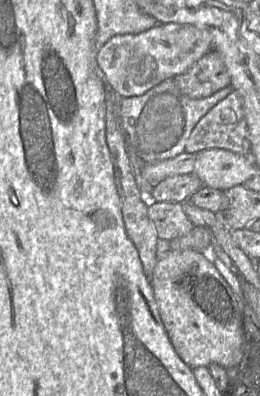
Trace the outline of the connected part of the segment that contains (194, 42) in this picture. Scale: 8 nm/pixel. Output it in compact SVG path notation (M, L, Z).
M158 23L138 34L114 35L98 49L96 62L110 90L122 97L131 97L186 72L210 51L213 46L208 31L190 24Z

